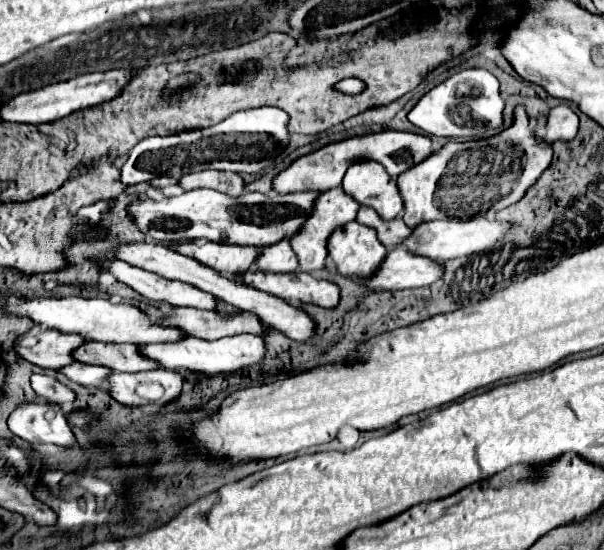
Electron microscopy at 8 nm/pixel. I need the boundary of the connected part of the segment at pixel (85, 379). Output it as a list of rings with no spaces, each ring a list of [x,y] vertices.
[[[69,364],[65,368],[59,368],[61,374],[65,374],[71,382],[81,384],[81,386],[95,386],[95,388],[103,388],[107,376],[111,374],[109,368],[103,366],[89,366],[89,364]]]

